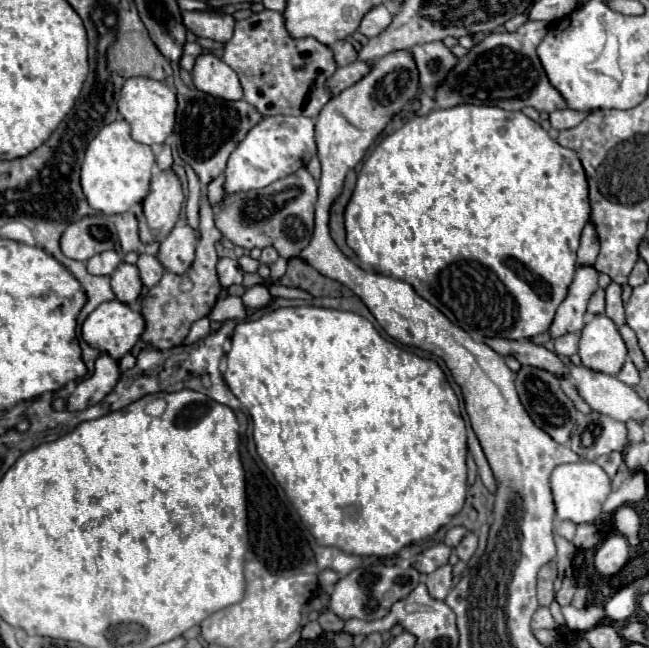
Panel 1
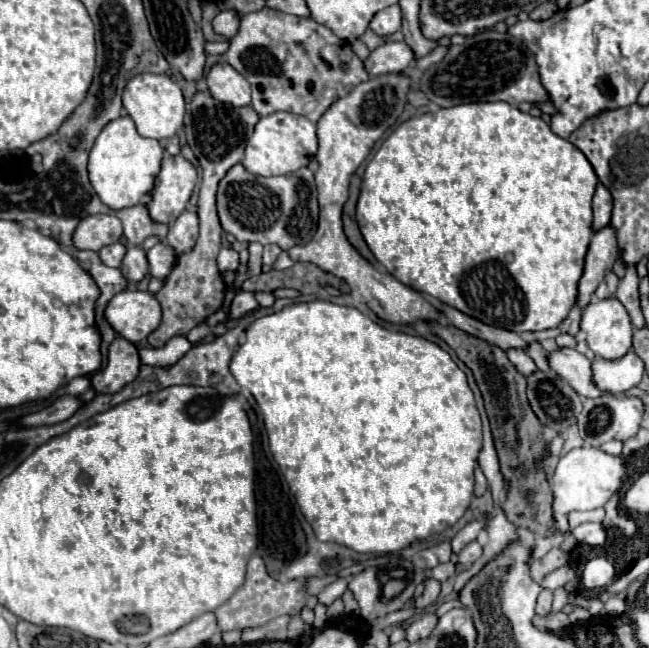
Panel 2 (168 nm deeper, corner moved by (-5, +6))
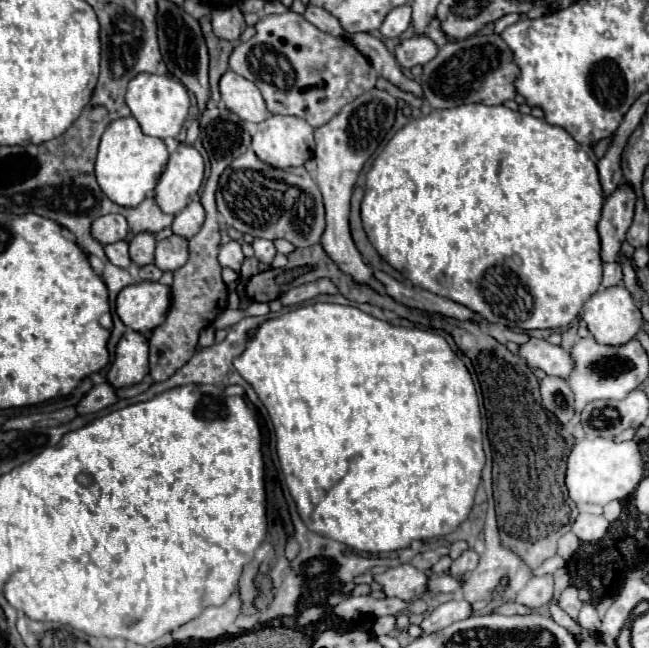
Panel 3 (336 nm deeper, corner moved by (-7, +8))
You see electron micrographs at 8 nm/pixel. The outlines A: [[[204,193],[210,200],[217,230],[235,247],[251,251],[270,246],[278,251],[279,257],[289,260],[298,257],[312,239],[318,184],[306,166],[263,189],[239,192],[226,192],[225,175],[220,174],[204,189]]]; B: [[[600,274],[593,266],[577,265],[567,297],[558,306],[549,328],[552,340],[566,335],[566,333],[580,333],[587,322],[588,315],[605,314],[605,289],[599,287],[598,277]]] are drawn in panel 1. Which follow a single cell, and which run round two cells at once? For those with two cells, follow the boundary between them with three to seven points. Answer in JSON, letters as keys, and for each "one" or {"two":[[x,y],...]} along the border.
{"A":"one","B":{"two":[[599,288],[589,297],[586,305],[588,314]]}}

